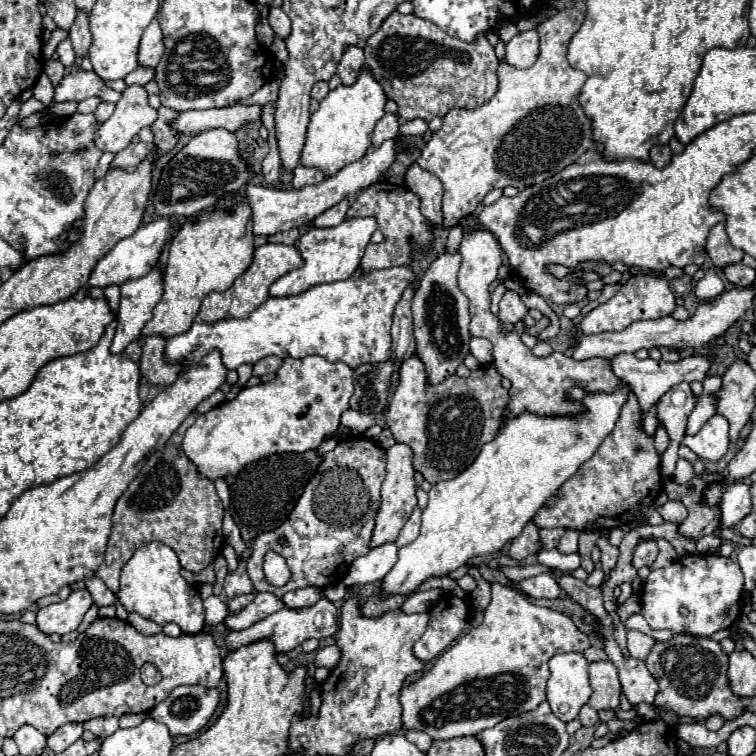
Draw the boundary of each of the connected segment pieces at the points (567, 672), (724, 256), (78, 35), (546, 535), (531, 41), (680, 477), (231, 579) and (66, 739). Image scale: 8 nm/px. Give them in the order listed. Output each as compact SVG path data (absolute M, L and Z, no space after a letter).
M566 652L552 656L548 666L548 704L562 722L570 722L578 718L580 708L592 694L588 684L588 662L580 652Z
M716 224L710 230L706 252L708 252L708 256L716 268L726 268L730 264L742 262L742 256L744 256L744 252L740 252L738 248L734 248L730 244L726 230L724 230L724 224Z
M78 12L76 22L74 22L74 26L70 28L68 34L70 34L76 56L84 58L88 54L88 48L90 48L90 42L92 42L92 34L88 30L88 16L84 12Z
M542 528L540 530L540 540L542 540L542 550L556 550L558 546L558 540L562 538L566 530L564 528L552 528L552 530L546 530Z
M518 32L508 44L504 62L514 68L530 68L538 58L538 32Z
M680 458L680 460L678 460L678 464L676 464L676 470L674 470L674 480L676 480L678 484L686 484L692 476L694 476L692 464Z
M246 548L242 552L242 560L238 564L238 568L234 572L228 572L226 576L226 582L224 582L224 594L228 600L232 600L234 596L242 596L242 594L252 594L254 592L254 586L248 578L248 572L246 572L246 560L252 556L252 548Z
M64 724L52 736L48 736L48 748L52 752L64 752L78 738L82 738L82 724Z

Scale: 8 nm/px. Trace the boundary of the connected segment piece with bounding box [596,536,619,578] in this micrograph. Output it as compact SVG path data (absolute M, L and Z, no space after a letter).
M600 536L600 540L598 540L596 546L598 546L600 552L602 552L602 560L600 560L600 562L602 562L604 576L608 578L608 574L612 572L612 568L617 564L619 549L608 542L608 536Z

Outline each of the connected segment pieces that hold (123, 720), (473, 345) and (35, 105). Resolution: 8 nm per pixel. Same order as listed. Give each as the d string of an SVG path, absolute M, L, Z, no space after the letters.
M148 713L127 714L119 719L120 728L130 728L141 724L148 717Z
M472 338L470 342L470 352L478 358L482 366L492 364L492 344L486 338Z
M30 98L28 102L22 104L20 108L20 118L26 118L30 114L40 114L40 112L46 112L46 106L42 102L38 102L36 98Z

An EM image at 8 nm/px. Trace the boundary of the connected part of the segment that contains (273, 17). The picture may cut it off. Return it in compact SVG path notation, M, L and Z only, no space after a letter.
M270 8L270 26L272 30L280 36L280 38L288 38L290 36L290 18L286 16L286 12L282 8Z

